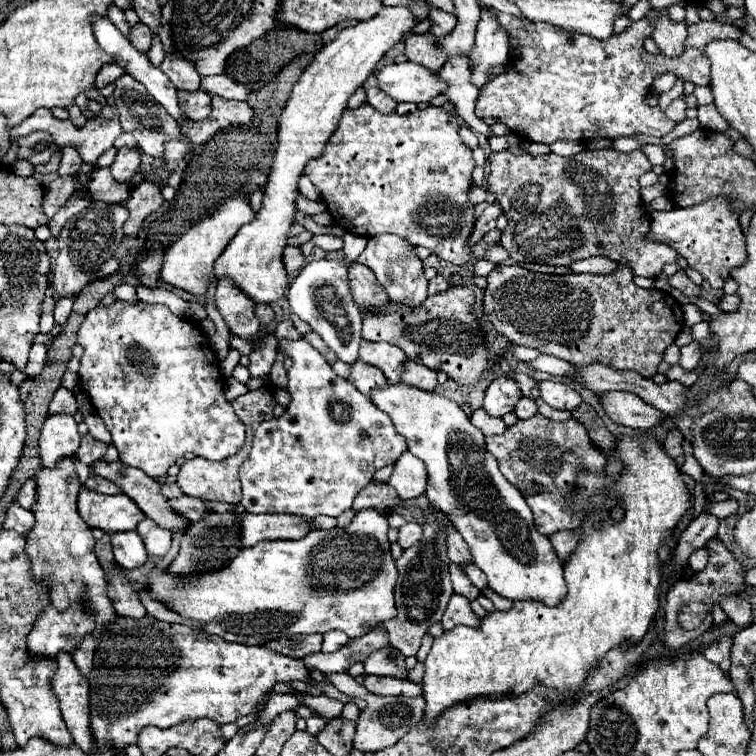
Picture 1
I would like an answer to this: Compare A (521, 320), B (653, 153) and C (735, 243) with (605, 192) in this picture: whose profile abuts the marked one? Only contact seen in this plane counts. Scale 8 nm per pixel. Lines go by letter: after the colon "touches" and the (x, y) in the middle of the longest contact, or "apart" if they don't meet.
A: touches (628, 266)
B: touches (646, 158)
C: touches (656, 240)

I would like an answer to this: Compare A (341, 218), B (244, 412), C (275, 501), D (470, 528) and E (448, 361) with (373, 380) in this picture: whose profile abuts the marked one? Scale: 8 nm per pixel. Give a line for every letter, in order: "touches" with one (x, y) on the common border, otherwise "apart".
A: apart
B: apart
C: touches (357, 388)
D: touches (377, 386)
E: apart

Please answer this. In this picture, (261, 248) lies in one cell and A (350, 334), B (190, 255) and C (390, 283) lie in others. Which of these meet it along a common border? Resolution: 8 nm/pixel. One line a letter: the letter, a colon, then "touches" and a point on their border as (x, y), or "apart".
A: touches (287, 286)
B: touches (229, 242)
C: apart

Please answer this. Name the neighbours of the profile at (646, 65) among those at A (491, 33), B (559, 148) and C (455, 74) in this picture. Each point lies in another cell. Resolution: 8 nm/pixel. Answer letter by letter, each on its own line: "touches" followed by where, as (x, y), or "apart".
A: touches (501, 24)
B: touches (568, 139)
C: touches (475, 106)

